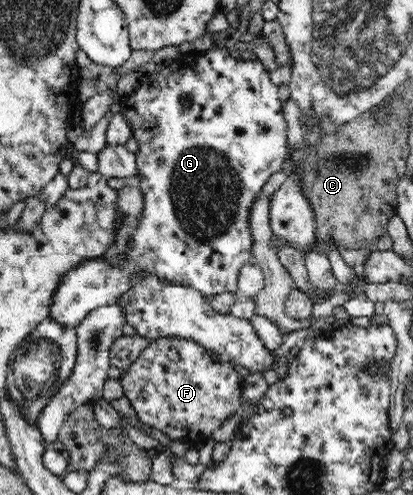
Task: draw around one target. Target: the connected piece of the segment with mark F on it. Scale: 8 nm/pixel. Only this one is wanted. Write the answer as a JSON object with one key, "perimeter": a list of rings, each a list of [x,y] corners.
{"perimeter":[[[164,337],[152,339],[138,358],[130,366],[121,370],[119,383],[123,386],[123,396],[130,400],[144,434],[146,434],[144,430],[150,428],[152,432],[166,434],[170,440],[178,440],[198,448],[214,430],[222,426],[226,418],[234,415],[243,401],[243,379],[234,369],[232,361],[220,355],[218,361],[217,355],[192,341]]]}

